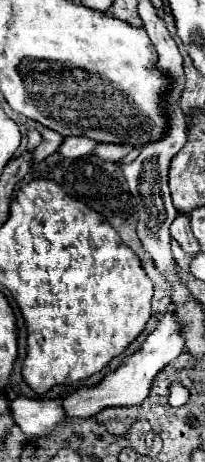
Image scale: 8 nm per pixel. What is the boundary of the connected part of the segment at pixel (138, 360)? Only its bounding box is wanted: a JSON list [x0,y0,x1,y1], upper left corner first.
[65,313,185,417]

